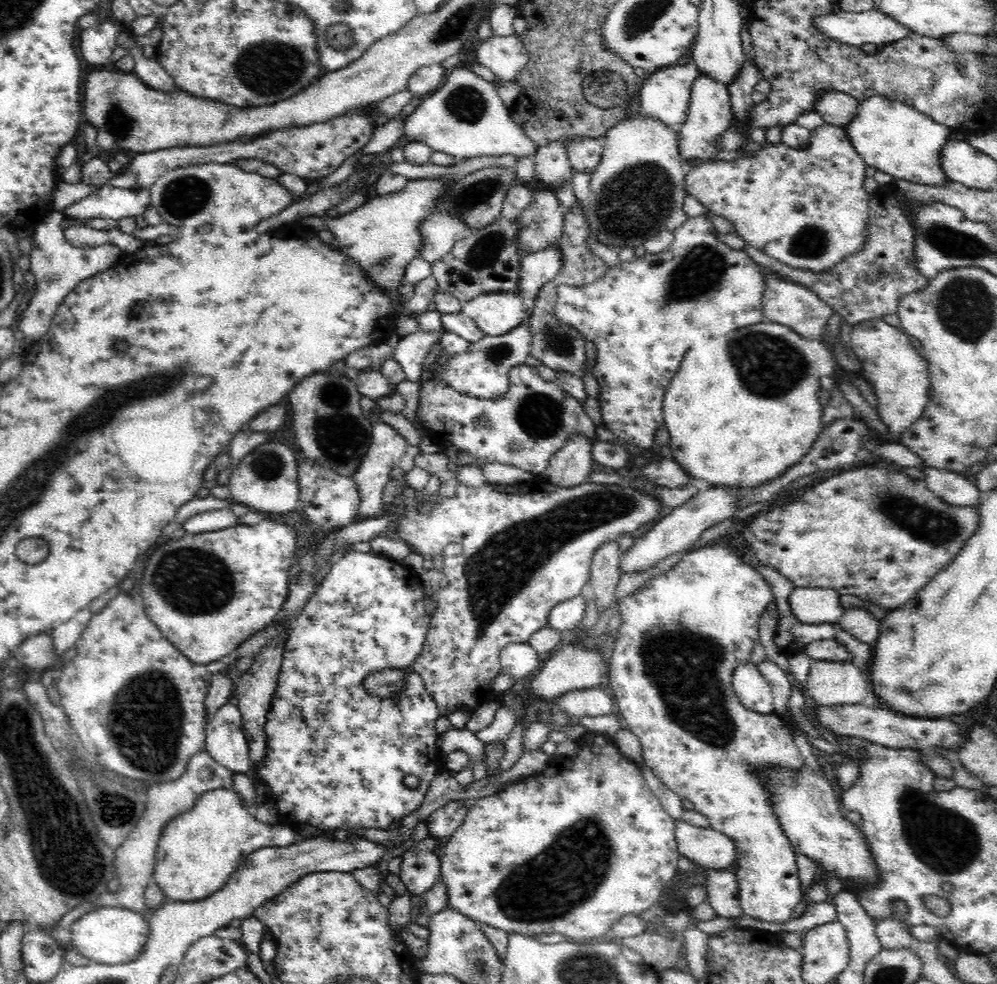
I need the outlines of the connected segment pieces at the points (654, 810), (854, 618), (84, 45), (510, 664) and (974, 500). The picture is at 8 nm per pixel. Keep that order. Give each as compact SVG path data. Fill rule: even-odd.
M587 731L579 740L577 740L577 745L579 747L579 752L576 756L570 758L555 758L552 762L552 766L532 774L528 777L524 777L514 783L506 785L501 791L494 792L490 796L484 798L479 798L477 801L470 803L470 809L463 823L449 836L449 840L445 847L441 849L440 864L441 864L441 877L443 878L443 883L447 886L448 891L448 909L458 912L472 921L476 921L478 924L484 923L489 926L495 927L496 929L502 929L508 934L526 934L532 936L538 935L550 935L552 933L560 933L566 940L574 940L574 942L582 942L586 938L600 938L610 933L612 924L620 920L620 918L625 915L640 915L645 910L648 910L655 903L659 902L663 890L668 881L670 881L674 876L676 876L676 866L678 866L678 849L676 849L676 835L675 835L675 824L676 820L672 818L661 805L659 798L650 790L647 785L646 779L639 769L639 765L636 762L630 760L630 758L623 755L619 748L615 745L614 739L607 734L602 734L600 732Z
M860 607L845 609L839 623L848 634L869 645L874 645L880 634L880 621Z
M106 21L99 22L94 28L82 29L80 45L84 60L97 66L107 64L112 50L117 46L117 32L120 28L122 24Z
M512 643L501 649L502 672L520 681L527 681L537 673L541 662L530 643Z
M926 467L922 469L925 473L926 486L936 497L948 503L948 506L977 506L979 504L981 492L972 478L948 470Z

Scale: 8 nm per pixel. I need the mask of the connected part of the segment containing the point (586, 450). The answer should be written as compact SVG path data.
M574 434L550 462L542 479L562 487L579 486L588 483L594 464L593 441L584 434Z

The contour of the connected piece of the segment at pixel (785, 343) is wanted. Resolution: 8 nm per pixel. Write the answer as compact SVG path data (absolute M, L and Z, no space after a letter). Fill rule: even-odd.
M763 320L756 324L737 328L734 332L728 332L720 338L714 338L714 340L706 342L698 350L690 348L684 355L679 371L670 381L663 400L663 417L668 433L670 433L670 444L667 449L670 450L672 459L688 471L691 478L705 480L711 486L726 486L727 488L738 488L740 490L752 489L780 478L786 469L796 466L808 454L814 446L814 442L818 440L818 436L823 432L822 416L824 415L824 407L818 399L821 390L820 378L822 376L832 376L835 379L839 376L839 378L844 377L849 381L846 370L839 366L838 357L831 356L826 342L802 338L790 327L772 321Z

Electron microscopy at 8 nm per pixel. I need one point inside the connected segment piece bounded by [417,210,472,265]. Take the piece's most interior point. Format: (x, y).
(440, 232)

